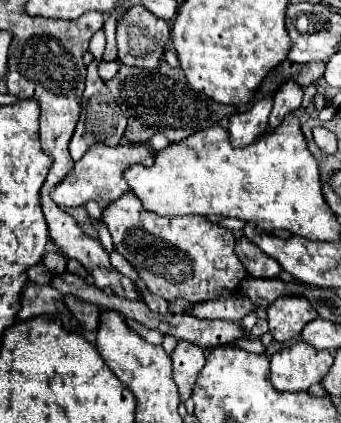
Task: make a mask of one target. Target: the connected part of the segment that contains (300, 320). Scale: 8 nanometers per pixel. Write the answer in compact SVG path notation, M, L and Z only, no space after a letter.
M283 296L267 310L269 332L279 344L287 344L289 340L297 338L303 326L315 318L317 312L313 312L313 306L305 298L297 296Z

